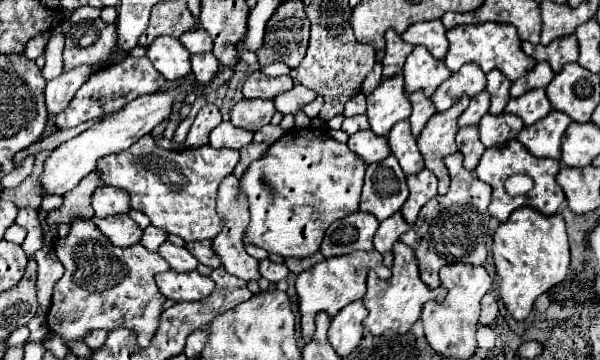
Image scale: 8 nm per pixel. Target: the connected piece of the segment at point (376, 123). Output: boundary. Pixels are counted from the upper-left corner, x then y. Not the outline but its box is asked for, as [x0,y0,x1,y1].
[367,78,411,136]

